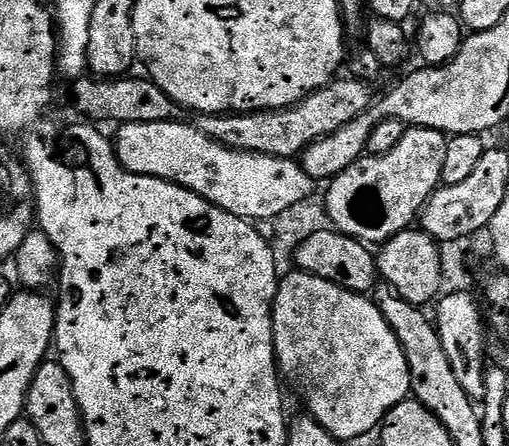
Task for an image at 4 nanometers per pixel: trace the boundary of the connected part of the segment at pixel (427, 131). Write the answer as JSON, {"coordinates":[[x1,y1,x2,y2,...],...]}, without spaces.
{"coordinates":[[409,127,402,142,386,154,374,156,365,154,358,162,351,164,342,174,338,174,327,185,328,193,322,196,324,208,332,220,332,227,342,235,360,240,367,246,383,246,394,234,409,231,419,221,421,212,428,205,428,199,442,184,442,165,446,163,449,137,433,128]]}

